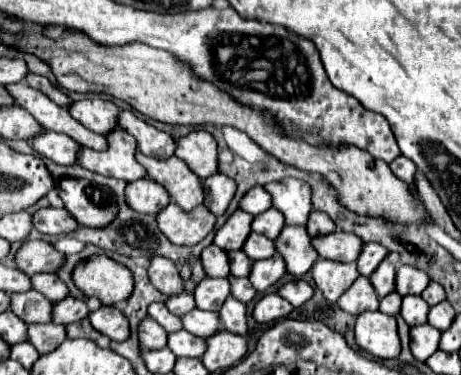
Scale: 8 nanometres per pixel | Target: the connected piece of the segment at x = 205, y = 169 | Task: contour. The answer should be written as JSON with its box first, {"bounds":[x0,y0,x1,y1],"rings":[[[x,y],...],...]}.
{"bounds":[176,131,218,179],"rings":[[[192,131],[180,137],[176,141],[176,157],[186,161],[200,179],[218,173],[218,145],[208,131]]]}

